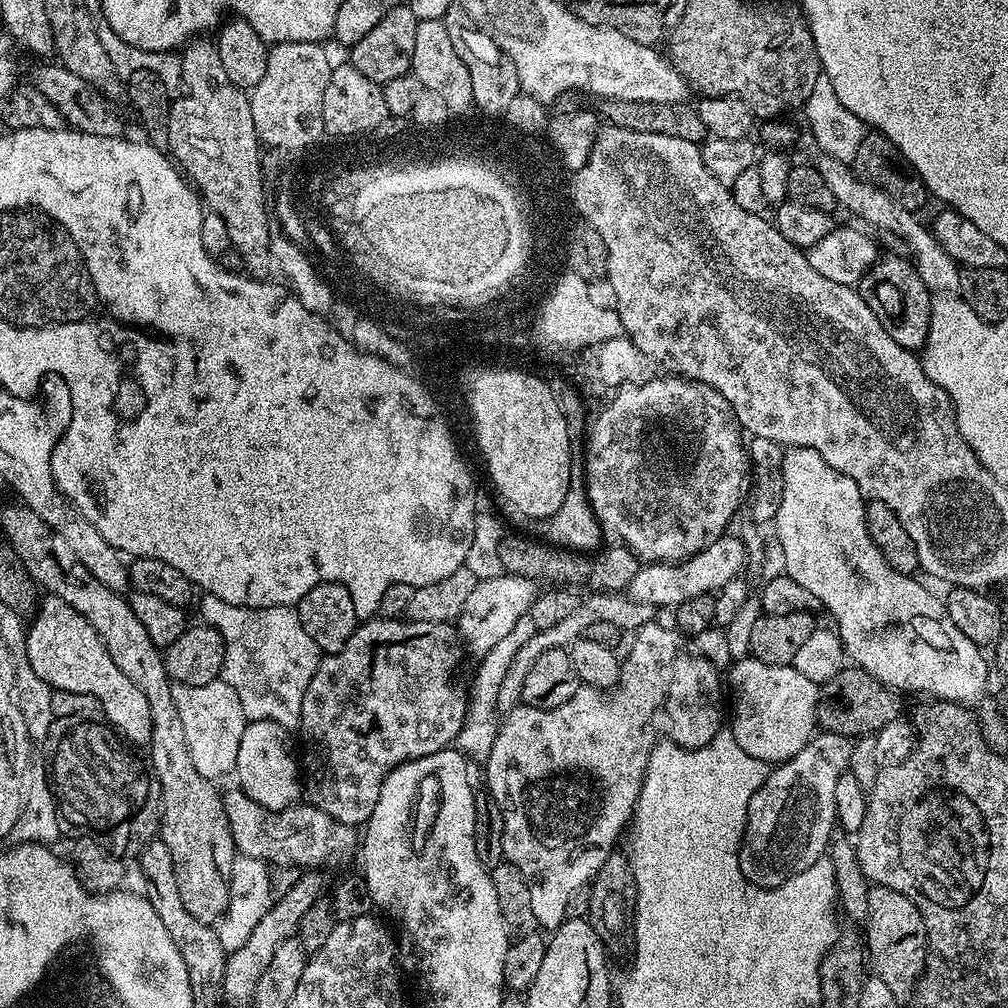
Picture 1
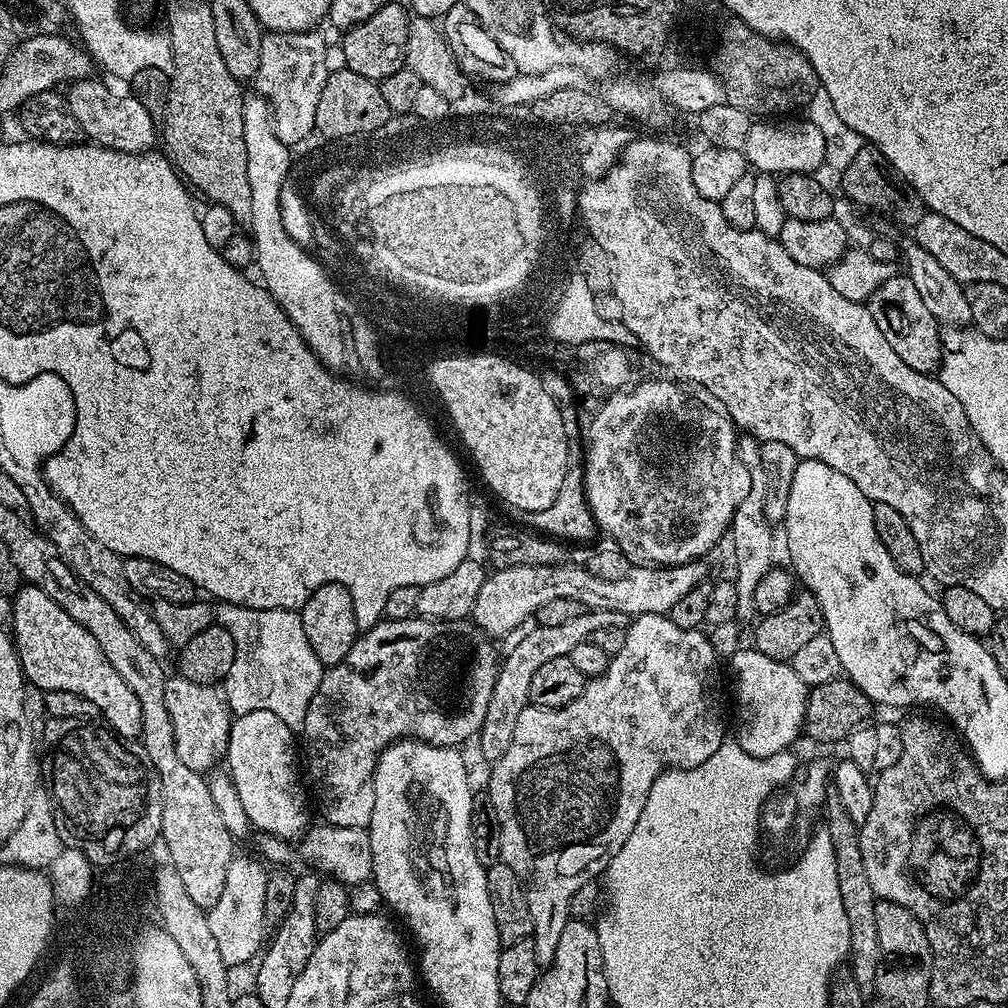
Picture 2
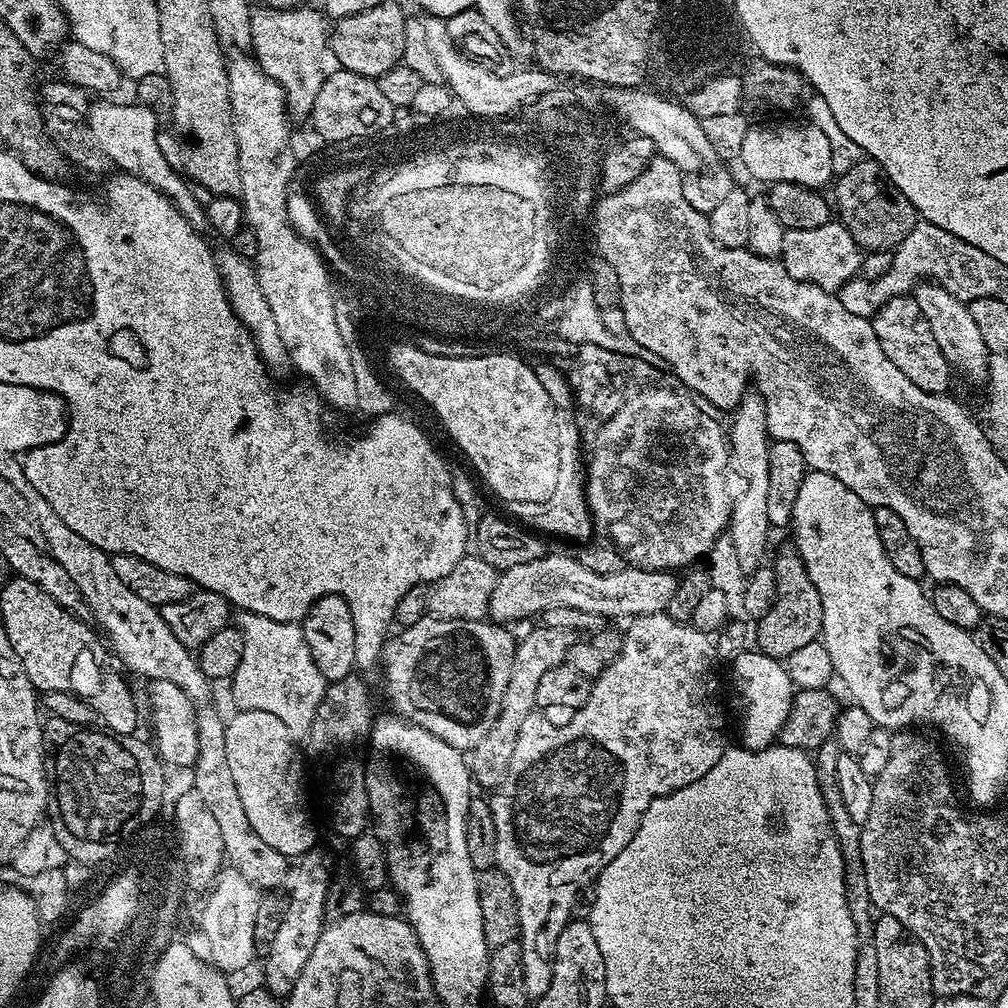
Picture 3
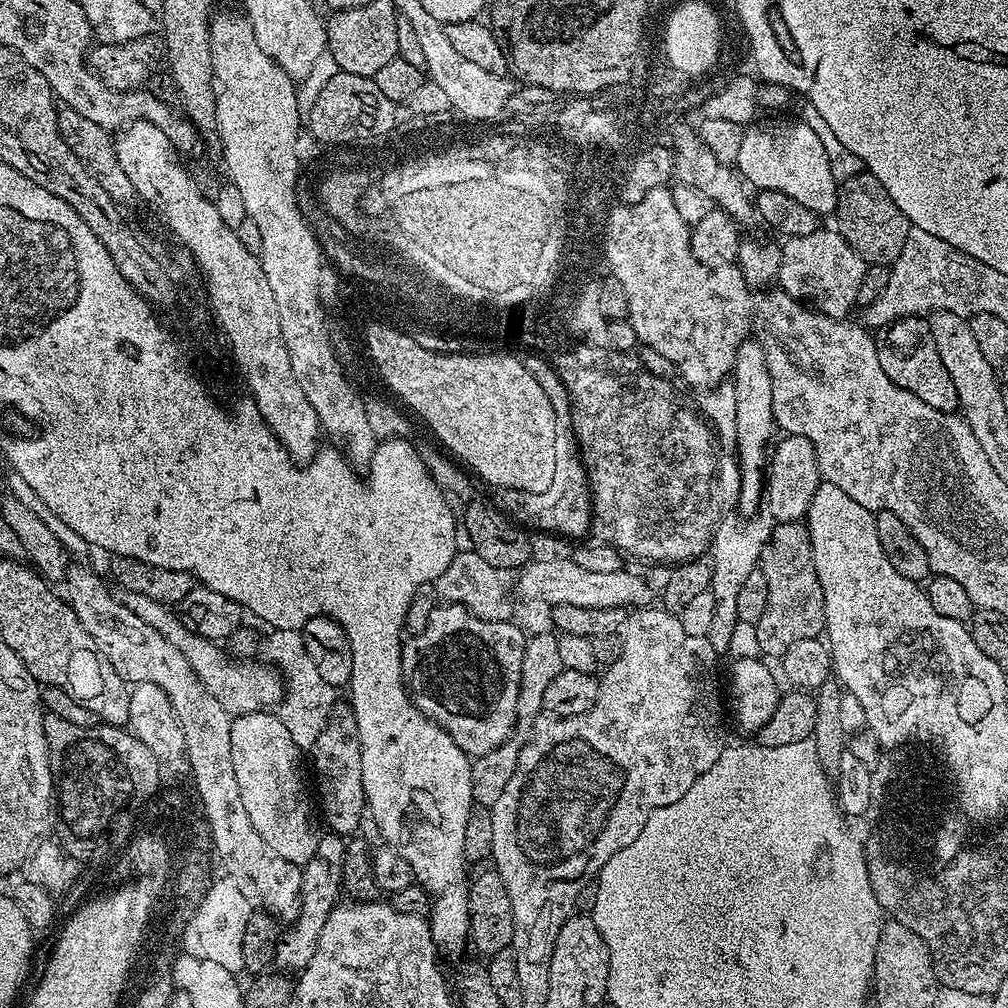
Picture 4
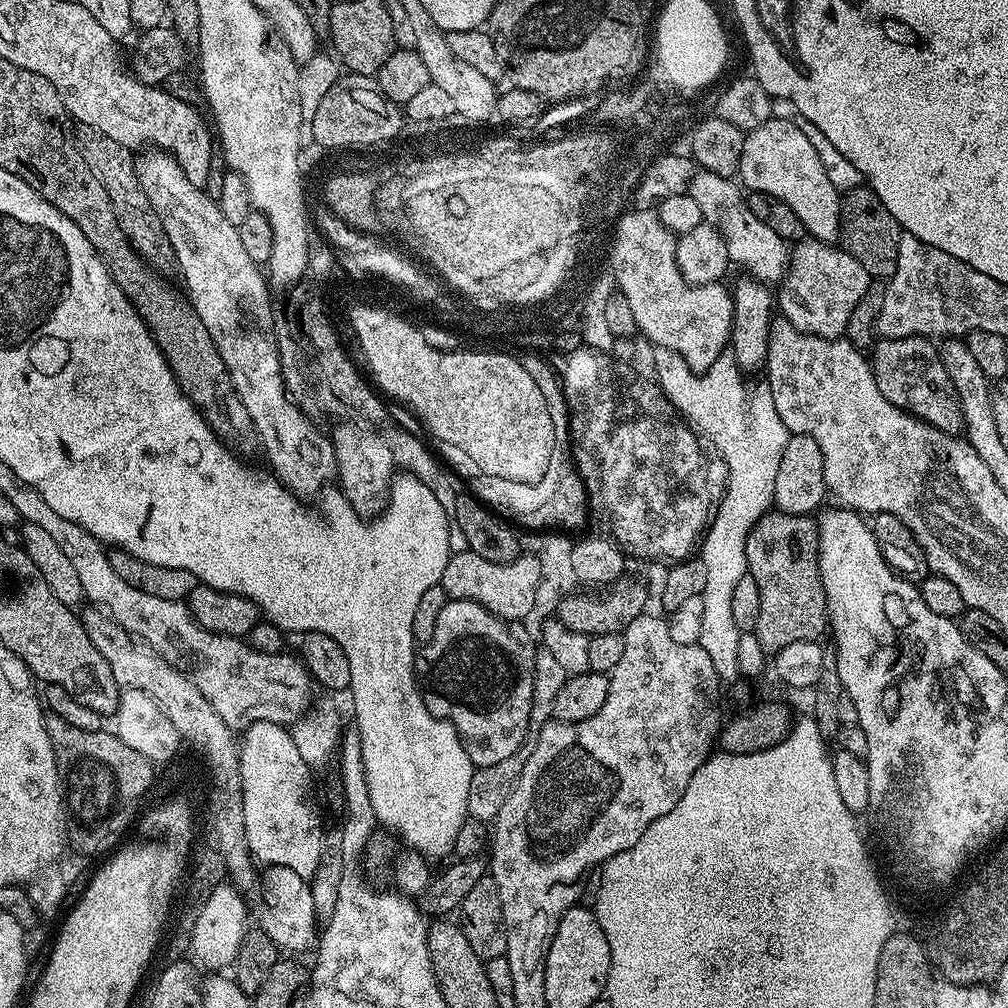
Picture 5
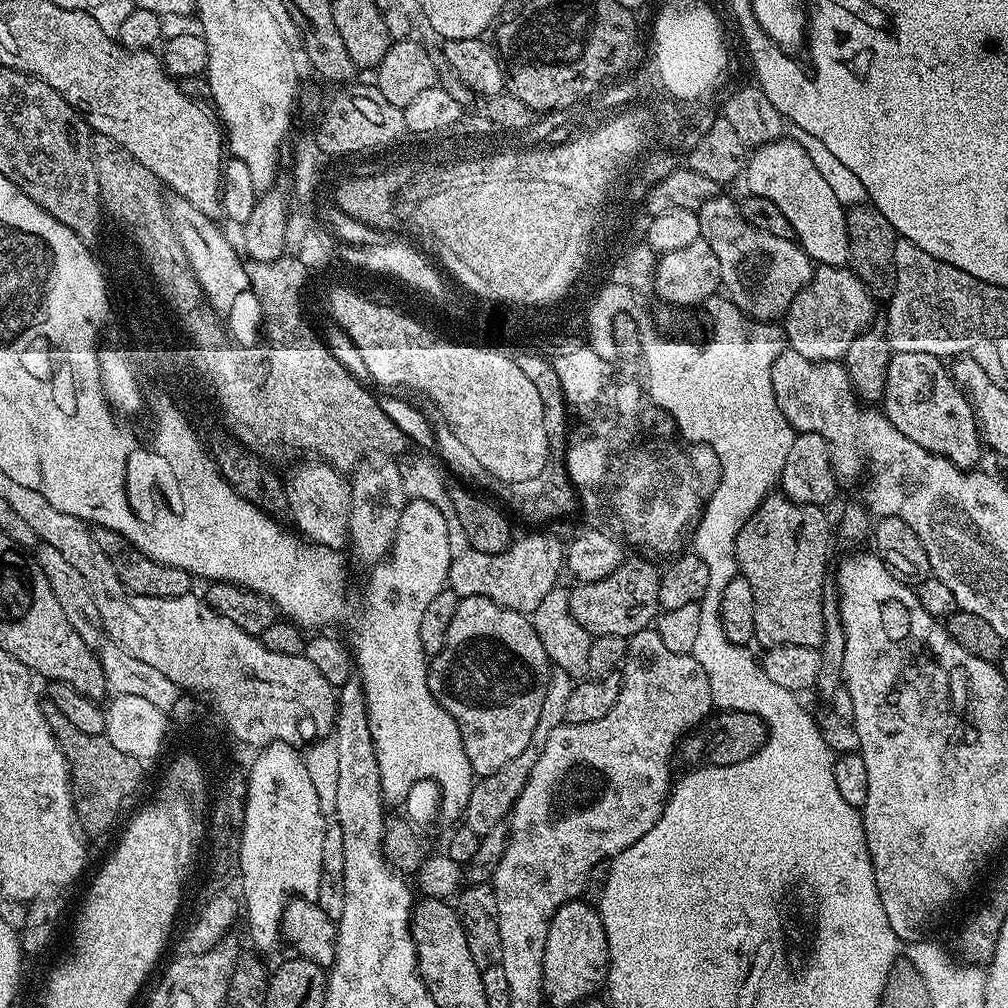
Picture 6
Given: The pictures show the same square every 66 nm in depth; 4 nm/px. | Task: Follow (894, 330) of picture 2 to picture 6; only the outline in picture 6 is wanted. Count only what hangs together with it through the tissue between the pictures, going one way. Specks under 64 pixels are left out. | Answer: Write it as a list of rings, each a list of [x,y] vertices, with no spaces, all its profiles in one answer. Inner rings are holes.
[[[893,352],[886,370],[886,386],[882,393],[882,411],[906,438],[918,442],[926,450],[945,456],[954,466],[965,470],[977,467],[982,449],[980,425],[972,410],[972,401],[955,380],[945,361],[934,354]]]

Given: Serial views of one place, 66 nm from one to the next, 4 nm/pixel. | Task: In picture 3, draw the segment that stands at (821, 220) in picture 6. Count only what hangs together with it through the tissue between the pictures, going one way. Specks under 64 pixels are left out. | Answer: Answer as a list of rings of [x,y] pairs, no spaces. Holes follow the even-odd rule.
[[[780,118],[778,122],[766,124],[753,123],[749,125],[745,141],[742,142],[742,150],[738,157],[745,170],[754,178],[769,184],[774,181],[794,182],[796,185],[804,185],[807,188],[823,189],[823,185],[833,179],[833,152],[829,139],[823,134],[820,127],[811,121],[792,120],[796,118]]]

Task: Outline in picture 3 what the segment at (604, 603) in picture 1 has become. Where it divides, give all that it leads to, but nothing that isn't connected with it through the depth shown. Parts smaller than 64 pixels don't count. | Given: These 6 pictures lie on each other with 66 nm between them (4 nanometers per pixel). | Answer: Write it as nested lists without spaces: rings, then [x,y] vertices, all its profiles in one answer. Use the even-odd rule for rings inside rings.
[[[537,626],[524,637],[519,637],[514,666],[510,669],[510,683],[506,686],[506,694],[502,694],[502,710],[486,738],[482,738],[482,742],[478,742],[478,746],[470,752],[470,775],[479,787],[480,784],[487,790],[500,787],[502,778],[506,778],[510,770],[510,757],[514,755],[514,746],[518,742],[518,730],[522,730],[522,722],[526,722],[536,708],[538,681],[546,675],[546,670],[554,670],[554,666],[565,663],[570,646],[577,640],[577,633],[558,630],[558,626]]]

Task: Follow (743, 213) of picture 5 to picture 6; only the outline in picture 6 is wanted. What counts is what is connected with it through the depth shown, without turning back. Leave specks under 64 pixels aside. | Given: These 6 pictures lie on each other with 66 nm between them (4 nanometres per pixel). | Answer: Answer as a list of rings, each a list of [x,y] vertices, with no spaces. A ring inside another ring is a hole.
[[[709,195],[701,203],[698,215],[700,235],[718,257],[720,283],[732,305],[745,317],[753,316],[756,322],[779,321],[787,316],[790,302],[812,281],[814,271],[814,261],[800,244],[750,226],[742,218],[739,203],[728,196]]]

